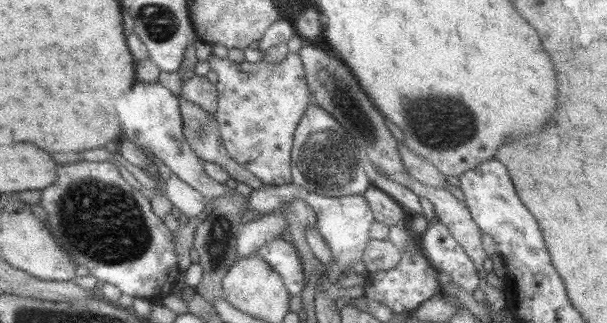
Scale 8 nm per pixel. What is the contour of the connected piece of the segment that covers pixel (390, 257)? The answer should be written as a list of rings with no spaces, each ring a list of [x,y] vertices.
[[[370,239],[360,255],[367,274],[397,267],[400,250],[387,240]]]

